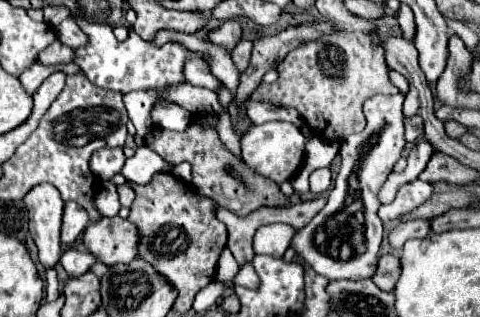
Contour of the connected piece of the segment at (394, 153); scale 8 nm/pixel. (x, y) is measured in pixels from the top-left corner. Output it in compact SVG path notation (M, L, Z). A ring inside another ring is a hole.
M404 93L396 95L380 95L372 97L364 103L364 113L366 113L366 129L358 135L350 135L340 143L340 155L342 155L342 167L340 173L334 181L334 189L328 193L328 203L326 207L296 235L292 237L292 247L298 257L302 257L318 275L328 277L328 279L364 279L372 277L376 271L378 263L378 249L382 243L382 233L384 225L378 217L380 209L380 199L378 191L380 185L388 179L392 167L402 159L404 149L406 149L406 139L404 139L404 115L402 115L402 105L404 105Z

